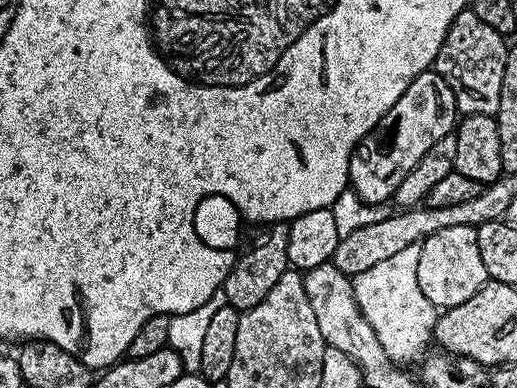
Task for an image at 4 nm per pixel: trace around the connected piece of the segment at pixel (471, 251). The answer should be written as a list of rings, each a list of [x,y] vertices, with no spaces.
[[[450,225],[450,229],[438,229],[430,237],[426,237],[420,244],[418,253],[418,285],[422,293],[426,293],[426,301],[433,303],[437,309],[447,309],[462,305],[462,301],[470,301],[474,293],[482,289],[482,285],[489,282],[486,265],[482,265],[482,253],[478,249],[478,233],[470,225]]]

